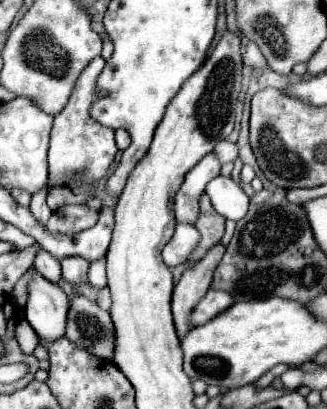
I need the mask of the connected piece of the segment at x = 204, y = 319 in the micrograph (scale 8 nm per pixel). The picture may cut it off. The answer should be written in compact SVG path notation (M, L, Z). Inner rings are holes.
M210 289L206 293L206 297L202 299L202 303L198 303L198 307L194 309L194 315L190 317L194 325L202 325L208 323L210 319L214 319L216 315L220 315L222 311L226 311L230 305L234 303L234 297L228 291L216 291Z

